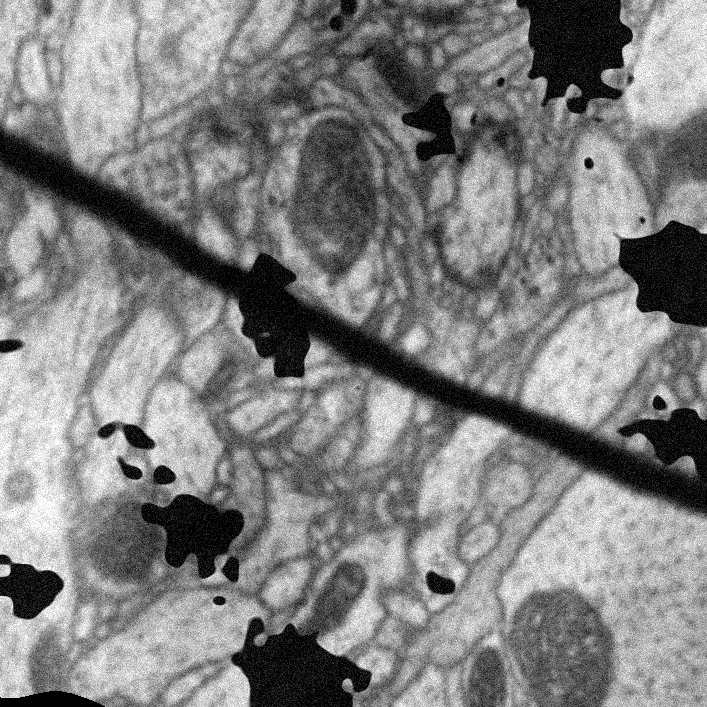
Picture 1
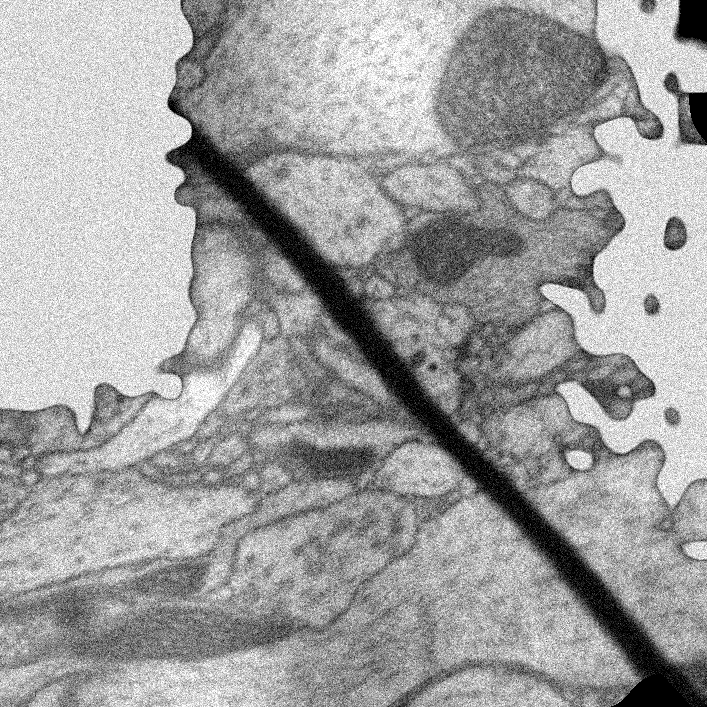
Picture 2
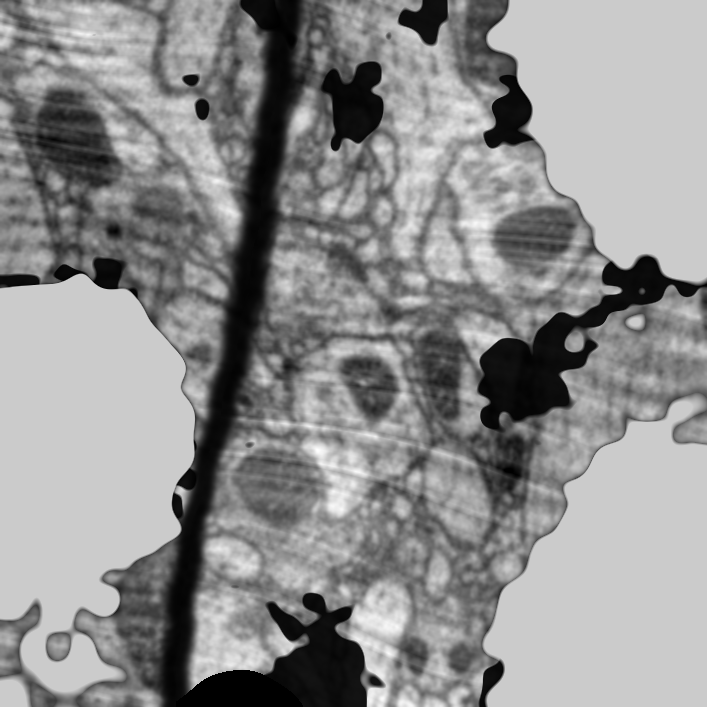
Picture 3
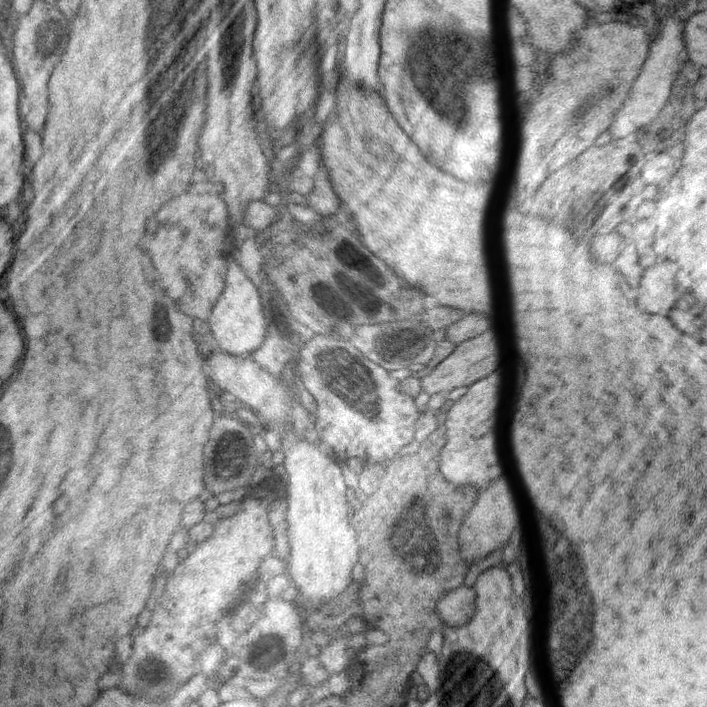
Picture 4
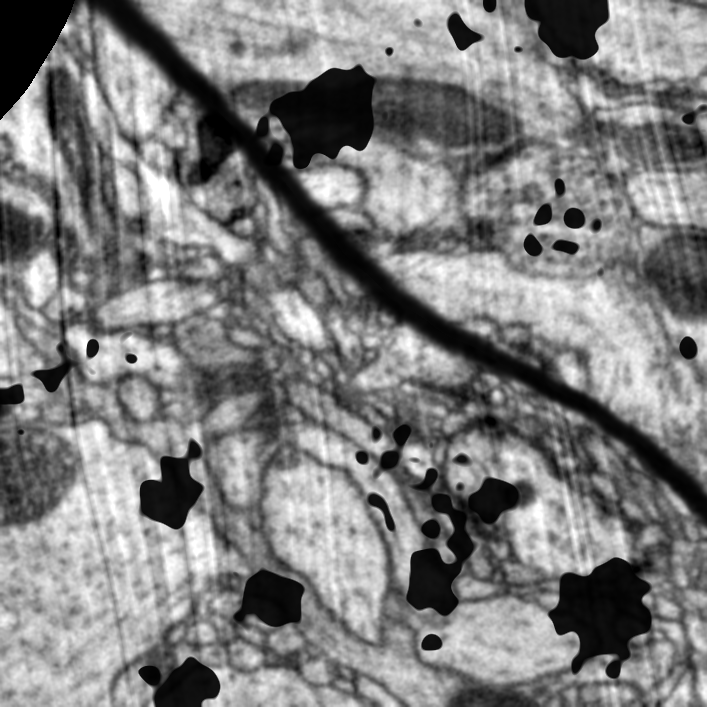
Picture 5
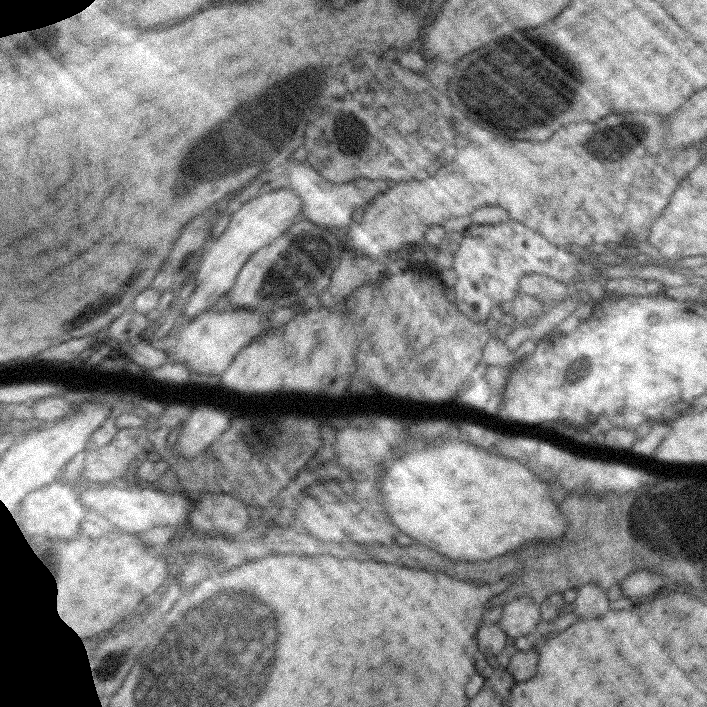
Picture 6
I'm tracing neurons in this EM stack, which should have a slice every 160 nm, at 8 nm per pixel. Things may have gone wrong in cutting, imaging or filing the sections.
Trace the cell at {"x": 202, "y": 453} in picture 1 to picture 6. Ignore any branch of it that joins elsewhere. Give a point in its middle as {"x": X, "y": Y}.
{"x": 257, "y": 225}

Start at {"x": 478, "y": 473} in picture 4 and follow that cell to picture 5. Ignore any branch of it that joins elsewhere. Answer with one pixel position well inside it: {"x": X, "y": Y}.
{"x": 317, "y": 527}

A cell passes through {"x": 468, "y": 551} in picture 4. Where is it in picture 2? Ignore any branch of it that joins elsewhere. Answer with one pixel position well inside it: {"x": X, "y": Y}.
{"x": 436, "y": 186}

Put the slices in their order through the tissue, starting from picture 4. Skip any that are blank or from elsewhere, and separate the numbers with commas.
4, 2, 3, 6, 5, 1

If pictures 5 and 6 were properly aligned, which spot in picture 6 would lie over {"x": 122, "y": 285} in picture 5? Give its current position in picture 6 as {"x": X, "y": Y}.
{"x": 143, "y": 457}

